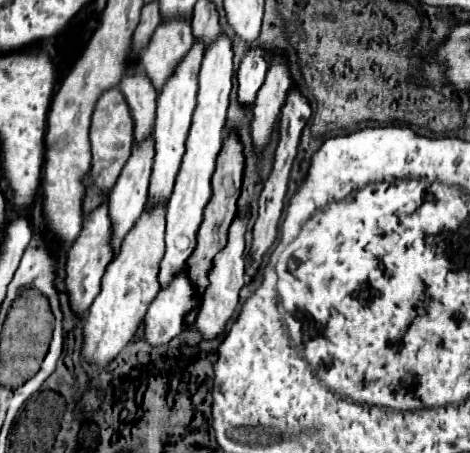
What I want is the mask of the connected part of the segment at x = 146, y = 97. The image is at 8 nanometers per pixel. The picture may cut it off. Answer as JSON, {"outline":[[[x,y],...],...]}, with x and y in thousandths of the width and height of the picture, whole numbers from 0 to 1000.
{"outline":[[[302,155],[298,163],[268,163],[251,190],[268,212],[277,252],[285,260],[285,309],[298,313],[306,300],[323,296],[332,260],[332,203],[323,199],[323,181],[306,172]]]}

